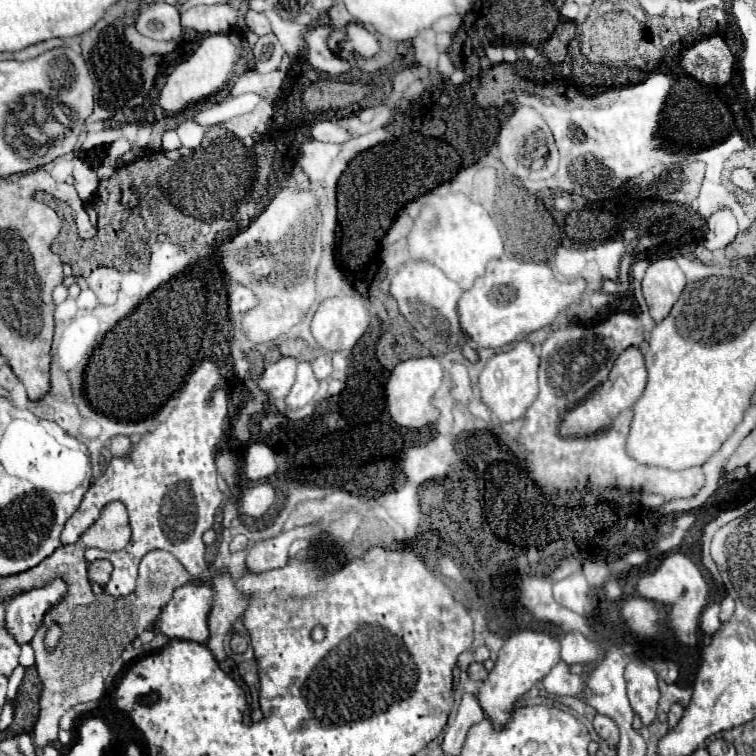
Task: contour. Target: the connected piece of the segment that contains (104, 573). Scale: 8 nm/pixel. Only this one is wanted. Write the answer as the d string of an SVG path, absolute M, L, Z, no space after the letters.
M101 559L88 562L87 572L91 583L97 583L105 586L109 582L111 576L111 562L109 560Z

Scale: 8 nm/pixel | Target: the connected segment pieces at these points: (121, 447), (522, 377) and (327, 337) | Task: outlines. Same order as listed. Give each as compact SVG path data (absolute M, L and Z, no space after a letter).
M115 436L115 438L111 440L109 452L111 452L113 456L129 456L131 448L133 448L133 444L131 444L129 438L125 438L125 436Z
M521 340L513 346L513 350L495 354L493 358L487 360L479 376L479 396L499 422L517 422L525 416L527 408L533 404L539 392L537 370L539 370L539 356L535 352L535 346L529 344L527 340Z
M357 296L325 300L311 324L313 338L327 352L351 350L369 326L369 312Z

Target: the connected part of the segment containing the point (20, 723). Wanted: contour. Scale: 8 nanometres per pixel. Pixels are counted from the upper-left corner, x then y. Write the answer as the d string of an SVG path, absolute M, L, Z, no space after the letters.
M27 668L23 684L17 692L13 722L7 728L7 736L33 732L33 726L35 726L37 716L39 716L39 696L41 696L41 680L37 676L37 670Z

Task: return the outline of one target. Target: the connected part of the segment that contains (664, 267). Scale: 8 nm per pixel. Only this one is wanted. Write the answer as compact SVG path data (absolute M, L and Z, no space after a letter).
M665 258L651 262L641 284L653 320L661 322L669 314L673 304L679 300L687 278L675 260Z

